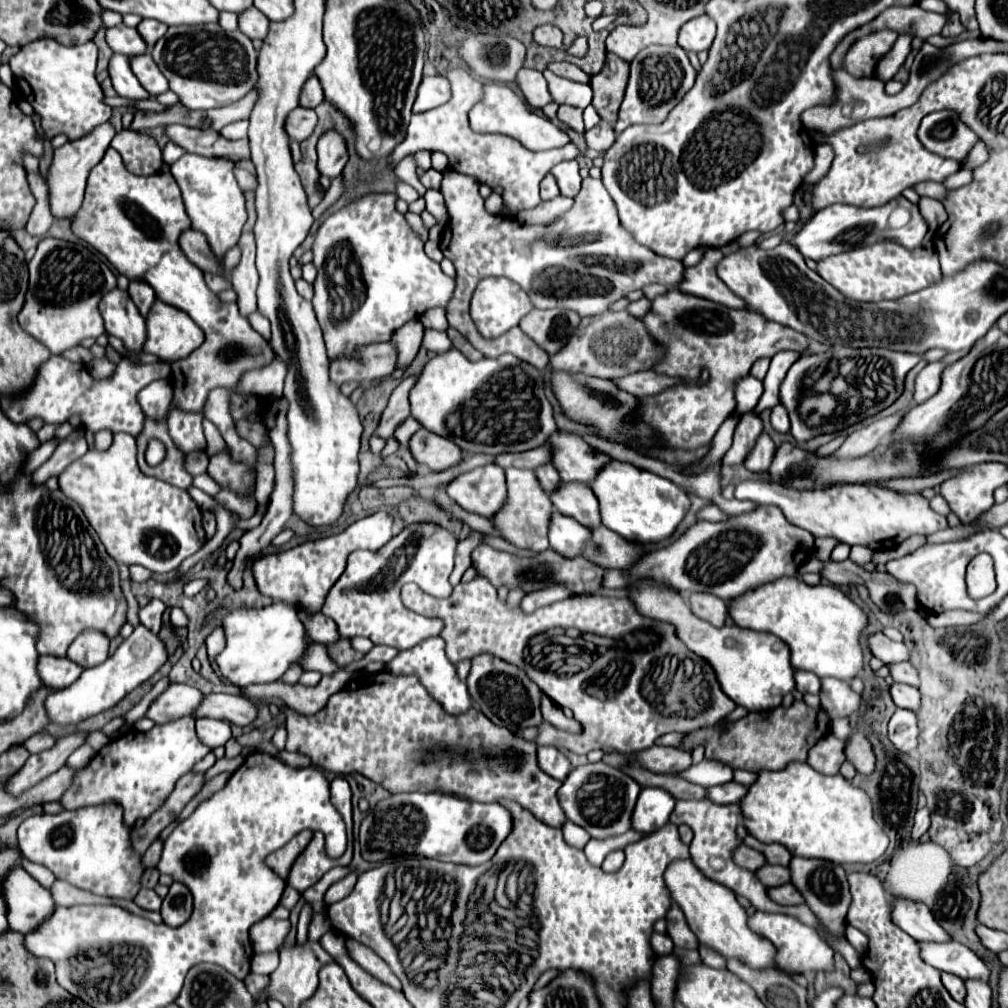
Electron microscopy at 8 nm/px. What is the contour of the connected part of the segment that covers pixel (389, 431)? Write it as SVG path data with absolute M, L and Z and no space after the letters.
M407 377L399 383L399 387L393 391L391 399L389 399L389 405L385 407L383 415L381 415L381 421L379 421L379 427L375 429L375 435L381 437L381 439L389 439L393 435L393 431L397 429L397 425L409 417L409 391L411 387L415 385L415 379L417 377Z

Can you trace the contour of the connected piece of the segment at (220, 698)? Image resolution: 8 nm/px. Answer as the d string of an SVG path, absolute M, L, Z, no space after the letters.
M213 693L203 699L197 709L197 717L213 717L235 723L239 727L247 727L257 719L257 707L245 697Z

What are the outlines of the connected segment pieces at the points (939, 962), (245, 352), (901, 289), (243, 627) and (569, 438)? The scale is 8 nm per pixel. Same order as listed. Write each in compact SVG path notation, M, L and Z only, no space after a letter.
M957 941L919 943L919 957L931 967L953 973L961 979L989 981L989 969L985 967L985 963L969 947Z
M109 147L105 151L105 157L97 163L97 167L91 169L91 175L87 179L85 201L83 201L81 209L75 213L75 217L71 219L71 231L79 239L93 245L99 253L103 253L121 275L125 275L129 281L149 283L155 289L157 299L185 311L203 329L203 333L205 333L203 345L199 349L195 349L187 359L173 363L173 373L171 373L171 379L169 379L171 385L173 385L173 391L175 391L173 403L177 407L181 407L183 411L203 411L205 399L207 399L211 389L215 389L215 387L229 387L229 389L235 387L239 383L239 377L245 371L259 369L259 367L271 363L275 359L275 355L273 355L269 341L265 341L249 325L249 321L239 313L237 303L219 301L219 297L213 291L209 291L209 287L205 285L203 273L199 271L199 267L195 267L183 255L177 239L179 239L181 231L185 231L187 227L191 227L191 221L185 213L183 199L179 195L179 185L175 183L173 175L163 173L163 171L149 175L149 177L131 175L123 167L121 155L113 147Z
M875 243L869 247L851 249L817 263L817 273L831 283L847 299L855 301L883 301L899 299L907 293L929 287L941 279L939 257L933 249L915 249L909 251L897 243Z
M275 601L263 609L235 609L225 617L223 629L227 647L215 661L221 669L221 675L237 687L281 679L289 665L297 663L305 655L311 643L303 623L297 617L295 607L283 601Z
M555 431L547 439L551 447L555 447L555 455L551 455L551 465L559 471L563 481L583 481L591 483L593 477L601 471L601 467L611 459L605 453L595 451L589 443L583 443L579 435L567 431Z

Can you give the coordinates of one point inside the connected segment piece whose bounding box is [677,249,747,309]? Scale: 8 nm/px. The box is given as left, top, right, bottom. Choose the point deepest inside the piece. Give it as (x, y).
(701, 281)

